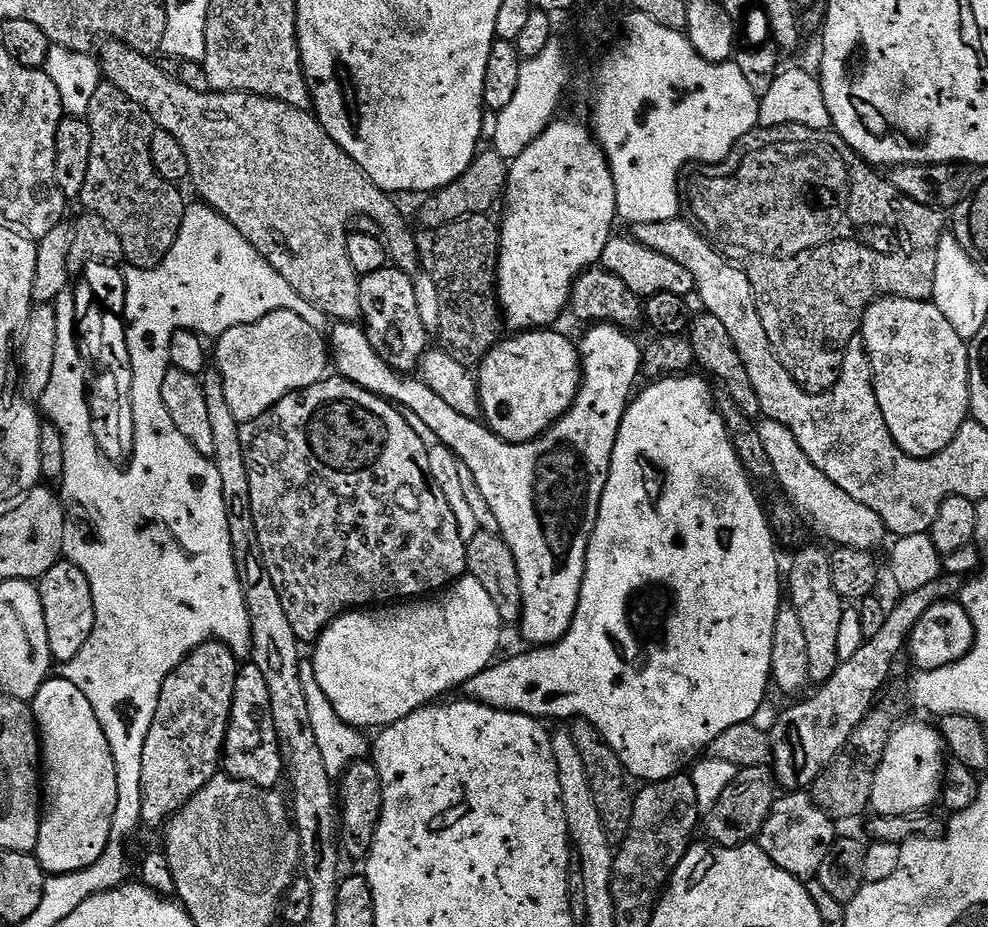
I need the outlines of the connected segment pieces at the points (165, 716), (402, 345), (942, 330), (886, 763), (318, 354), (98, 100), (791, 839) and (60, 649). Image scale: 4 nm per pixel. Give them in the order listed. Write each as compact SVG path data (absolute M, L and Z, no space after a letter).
M203 644L178 665L162 682L162 694L158 698L158 710L154 710L154 722L150 722L150 734L146 734L146 746L142 746L142 814L145 825L156 828L172 819L217 776L222 768L224 739L228 733L228 719L232 713L232 699L238 671L238 657L225 644Z
M389 266L374 274L359 277L362 327L368 333L370 346L395 372L412 374L419 369L420 359L429 351L430 334L422 326L418 302L414 295L414 279L401 268Z
M883 296L868 306L859 335L872 367L872 385L894 442L908 456L926 460L945 452L970 416L968 344L946 322L946 314L926 300Z
M904 724L893 731L874 778L871 811L878 816L905 816L931 809L941 799L945 783L944 738L928 724Z
M289 312L266 314L266 318L253 324L234 326L234 330L222 333L215 344L214 368L220 373L222 386L226 390L226 406L230 406L230 414L234 414L234 418L241 422L258 418L258 414L266 414L266 410L286 398L286 394L314 386L319 380L325 379L329 371L327 368L330 368L330 348L325 337L314 330L310 322Z
M101 82L98 90L94 90L86 119L90 134L94 134L94 146L90 146L90 166L79 207L106 222L118 242L122 242L124 260L131 267L157 268L178 238L186 199L177 185L166 182L154 170L150 158L152 120L138 102L126 98L118 86L107 82Z
M807 791L788 792L774 802L760 831L758 843L774 866L786 870L786 874L794 878L808 882L819 877L822 862L826 854L830 854L830 846L834 846L838 839L836 827L837 821L826 815Z
M67 562L54 565L38 581L42 598L42 614L46 614L46 634L50 638L50 650L53 661L61 665L70 662L86 646L90 634L96 625L94 614L94 594L90 594L90 582L78 566Z

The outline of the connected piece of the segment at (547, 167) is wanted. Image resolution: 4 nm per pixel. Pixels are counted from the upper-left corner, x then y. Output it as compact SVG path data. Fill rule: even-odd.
M557 118L549 124L548 129L538 138L534 138L534 142L530 142L530 146L526 146L526 150L522 150L522 154L518 154L518 158L511 161L508 170L508 186L502 197L502 209L504 208L504 221L499 221L500 229L500 257L498 258L498 266L496 267L496 294L500 302L500 310L502 320L505 325L512 327L513 333L527 332L529 330L544 330L559 318L563 312L569 307L572 299L572 284L579 278L582 273L588 269L597 267L602 258L602 250L606 250L606 242L611 240L614 235L612 227L618 224L616 214L616 187L614 186L614 177L608 165L608 159L604 156L604 151L600 149L600 144L596 140L593 129L587 123L579 124L576 120L563 120Z

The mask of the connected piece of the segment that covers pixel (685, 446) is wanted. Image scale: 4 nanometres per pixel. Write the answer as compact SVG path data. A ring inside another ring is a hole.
M677 374L651 381L647 385L649 388L641 387L635 393L624 412L598 518L588 543L584 581L570 630L557 644L536 646L528 650L532 652L520 652L509 660L497 659L486 670L474 674L474 678L462 685L463 695L467 699L477 700L491 708L521 712L545 721L556 719L571 722L579 718L590 722L600 731L602 738L606 738L614 754L618 754L624 771L629 777L636 779L637 776L640 782L665 780L681 775L693 763L694 758L708 750L711 743L730 726L752 721L755 711L766 702L767 696L764 695L768 688L770 692L774 618L778 618L782 603L782 564L780 568L780 560L776 557L777 537L769 513L766 508L764 512L760 505L760 500L752 489L753 481L734 450L732 436L720 413L717 397L712 397L713 385L703 375L692 375L696 374Z

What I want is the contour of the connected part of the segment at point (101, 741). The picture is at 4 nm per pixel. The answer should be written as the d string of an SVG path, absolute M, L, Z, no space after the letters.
M49 678L38 690L36 697L30 702L32 713L36 719L36 728L40 731L40 759L42 761L42 815L40 818L40 833L38 834L38 846L35 850L36 861L43 866L45 873L54 876L65 876L68 872L77 872L102 858L102 854L108 849L110 830L114 822L114 810L118 806L118 774L114 770L114 754L110 754L110 742L106 742L106 734L98 722L98 714L94 714L94 706L90 706L86 694L74 686L74 682L63 678Z

